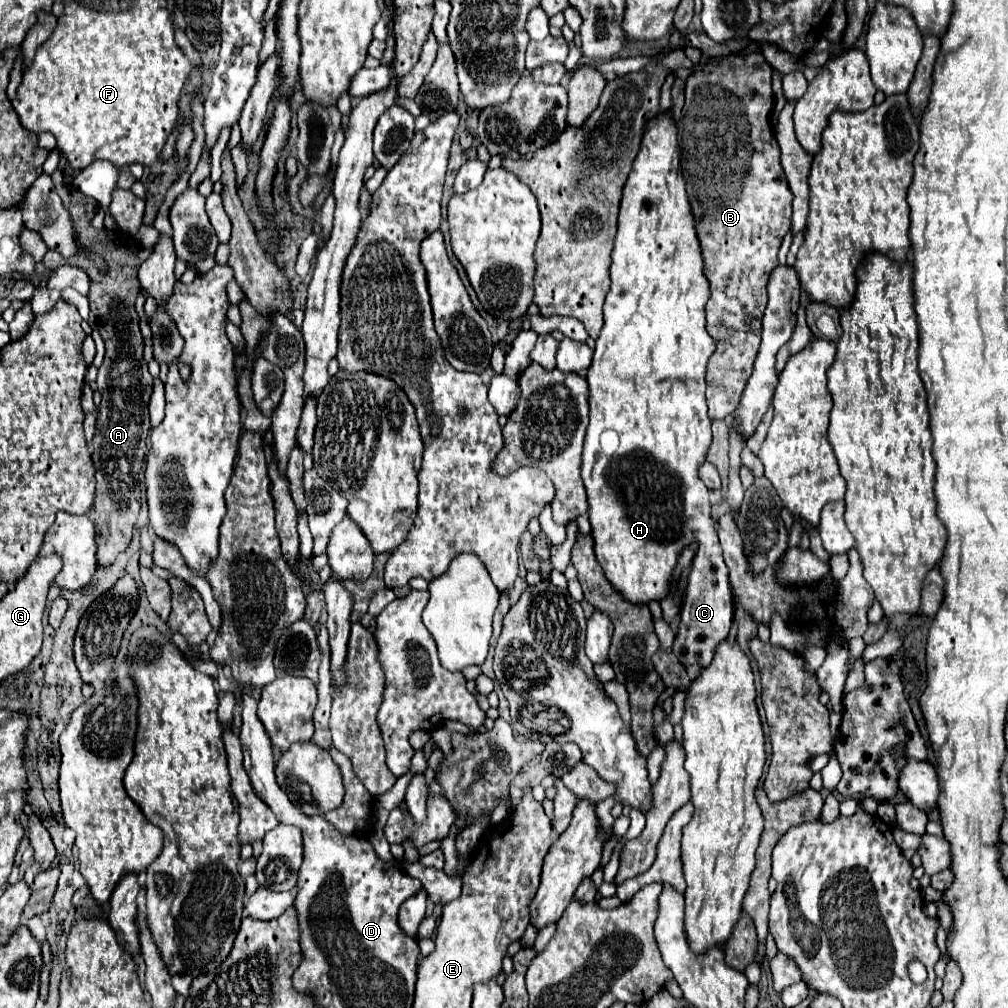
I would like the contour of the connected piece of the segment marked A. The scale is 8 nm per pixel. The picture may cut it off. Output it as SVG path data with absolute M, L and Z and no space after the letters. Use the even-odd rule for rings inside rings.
M54 179L56 191L62 199L62 205L66 211L70 211L72 215L72 225L74 225L74 239L78 241L78 245L84 249L74 257L62 257L58 251L48 249L44 255L44 265L54 269L60 265L74 265L74 267L82 267L88 275L90 275L90 327L96 329L106 345L106 355L104 361L98 369L98 391L102 395L102 403L98 409L98 417L96 417L96 435L92 439L92 461L96 467L96 499L94 499L94 523L98 527L98 565L110 565L114 563L114 559L118 557L118 553L122 553L130 539L132 539L132 529L136 523L136 517L140 513L140 471L144 469L146 463L146 451L148 451L148 433L150 433L150 419L148 419L148 399L152 393L152 375L148 371L148 365L144 361L144 341L142 341L142 333L140 333L140 319L136 315L134 309L134 301L136 295L140 293L140 283L138 283L138 267L142 265L142 261L150 255L150 249L142 249L134 237L130 237L130 233L122 233L122 231L96 231L90 227L90 219L94 217L94 213L100 209L100 205L82 195L74 185L68 185L60 179ZM86 251L94 251L98 257L104 259L104 263L108 265L108 271L100 271L94 261L90 257L86 257Z

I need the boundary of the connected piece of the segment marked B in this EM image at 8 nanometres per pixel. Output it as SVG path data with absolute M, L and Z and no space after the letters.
M748 55L744 57L724 57L722 61L700 61L698 65L692 65L696 69L694 75L688 77L686 81L686 103L682 109L682 115L678 119L678 141L680 141L680 149L682 149L682 173L684 173L684 181L686 181L686 193L690 199L690 207L692 207L692 215L696 221L696 231L698 231L698 239L700 239L700 247L702 247L702 257L704 257L704 275L710 283L710 299L706 303L706 329L710 333L710 337L716 341L716 351L708 361L708 371L706 371L706 393L708 393L708 407L710 407L710 417L712 419L724 419L728 415L734 413L734 409L740 403L742 391L746 387L748 375L752 373L752 365L754 359L758 355L758 347L760 347L760 333L762 333L762 313L766 307L766 283L768 283L768 275L774 271L776 267L776 253L782 245L784 235L790 231L792 227L792 191L788 187L784 169L780 165L780 147L778 141L774 137L774 129L770 123L770 111L772 111L772 67L766 63L764 57L760 55Z

